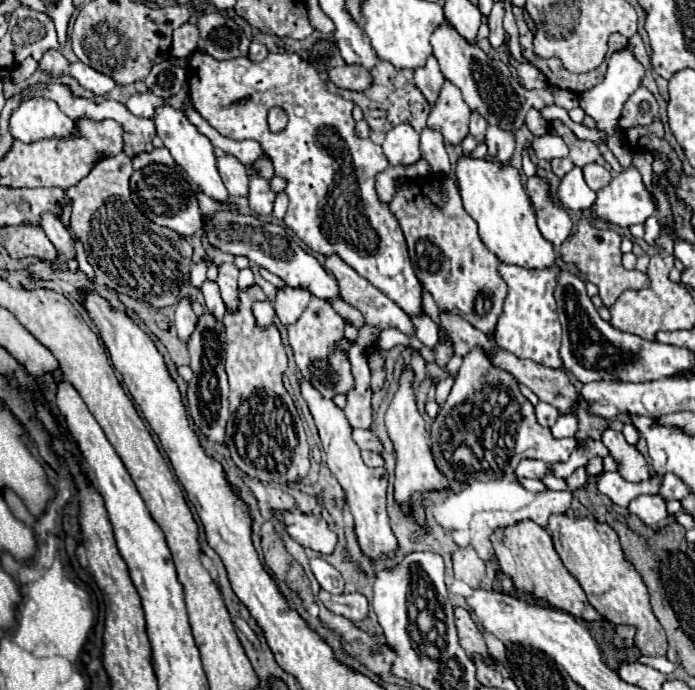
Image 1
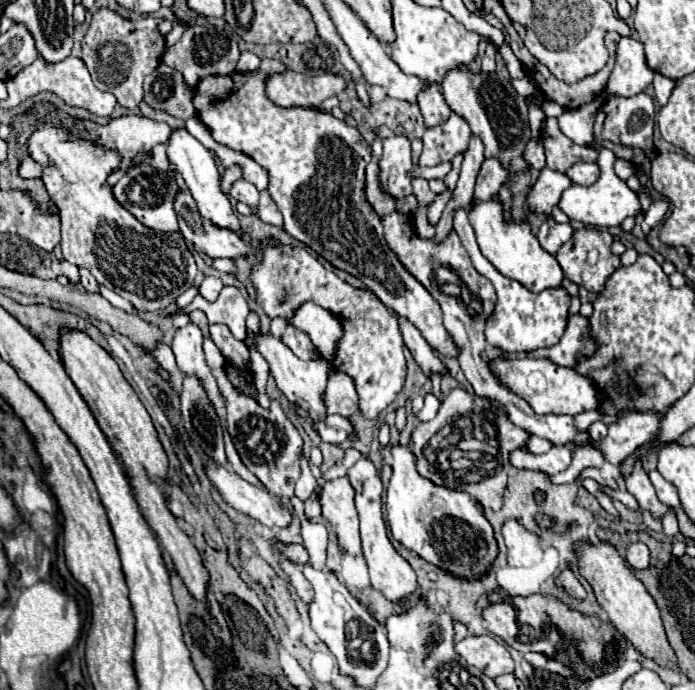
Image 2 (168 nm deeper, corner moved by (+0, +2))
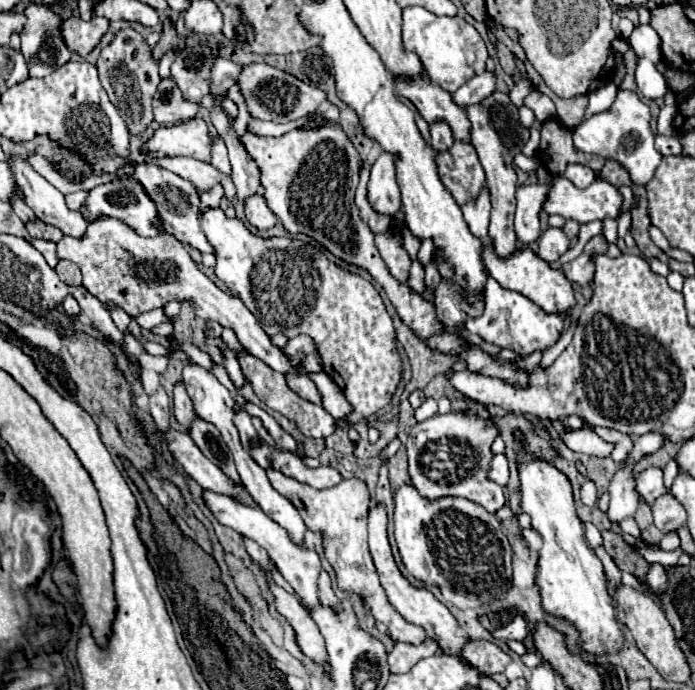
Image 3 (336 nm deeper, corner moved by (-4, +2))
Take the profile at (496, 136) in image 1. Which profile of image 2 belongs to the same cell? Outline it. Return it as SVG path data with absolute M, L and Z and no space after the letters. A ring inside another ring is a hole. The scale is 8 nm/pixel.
M484 159L482 169L478 173L474 199L486 201L486 199L494 197L500 191L502 183L506 183L506 179L508 179L508 167L502 167L502 163L498 163L498 159Z

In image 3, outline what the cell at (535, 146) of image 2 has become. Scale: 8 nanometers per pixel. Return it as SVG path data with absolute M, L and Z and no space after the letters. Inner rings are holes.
M518 153L518 155L514 157L514 165L518 165L522 171L536 171L538 161L536 161L536 157L526 157L526 155Z

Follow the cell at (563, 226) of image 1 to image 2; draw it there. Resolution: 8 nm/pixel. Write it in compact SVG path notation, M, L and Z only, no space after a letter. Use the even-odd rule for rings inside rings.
M548 217L542 225L540 225L540 231L538 231L538 241L540 245L556 255L556 251L572 237L572 227L570 223L556 223L552 217Z

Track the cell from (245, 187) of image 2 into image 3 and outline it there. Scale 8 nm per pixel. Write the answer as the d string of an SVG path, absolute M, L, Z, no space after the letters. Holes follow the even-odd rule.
M254 195L254 197L248 199L248 203L246 203L246 219L258 231L272 229L278 223L278 217L270 211L270 207L266 207L266 201L264 201L262 195Z

